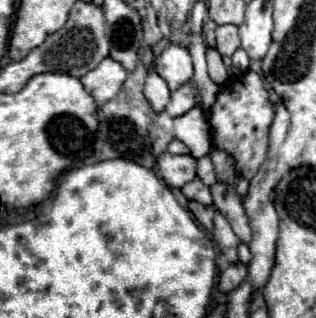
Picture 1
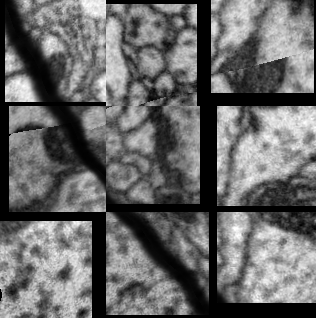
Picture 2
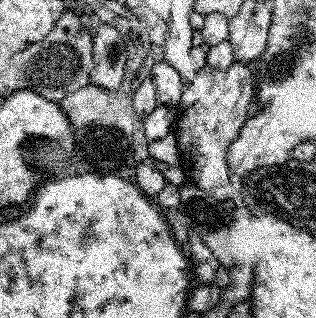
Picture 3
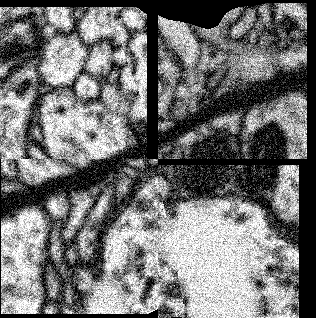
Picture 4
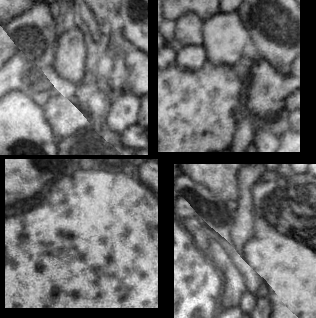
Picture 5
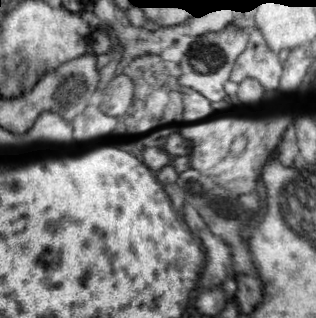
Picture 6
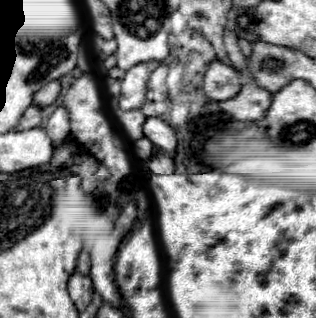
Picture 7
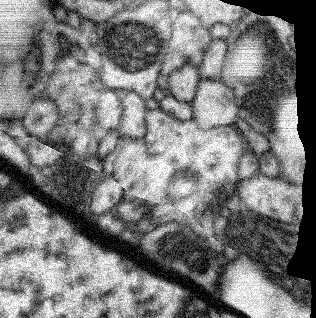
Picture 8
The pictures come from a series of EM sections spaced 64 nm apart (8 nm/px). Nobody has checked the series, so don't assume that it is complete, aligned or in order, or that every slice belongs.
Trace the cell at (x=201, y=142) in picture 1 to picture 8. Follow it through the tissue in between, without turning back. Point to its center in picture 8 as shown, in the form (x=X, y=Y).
(x=133, y=212)

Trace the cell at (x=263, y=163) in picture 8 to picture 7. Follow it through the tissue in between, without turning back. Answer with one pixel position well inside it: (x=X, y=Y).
(x=31, y=118)

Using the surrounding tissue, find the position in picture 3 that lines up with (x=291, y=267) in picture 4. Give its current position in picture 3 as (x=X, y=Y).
(x=13, y=245)

